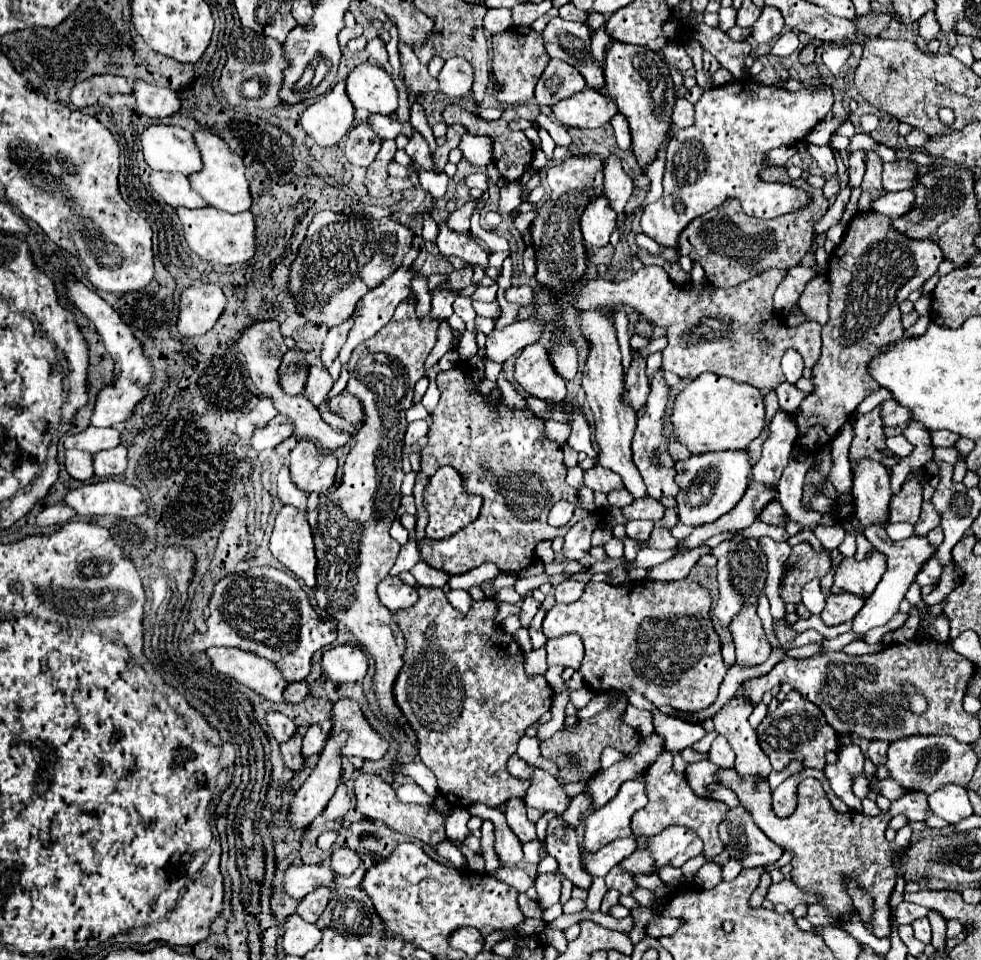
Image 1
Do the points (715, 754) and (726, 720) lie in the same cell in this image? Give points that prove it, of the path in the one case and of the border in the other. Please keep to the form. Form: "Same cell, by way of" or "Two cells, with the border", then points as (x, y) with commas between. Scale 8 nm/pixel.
Two cells, with the border (717, 734), (724, 735), (725, 739), (728, 739), (730, 746), (732, 746), (733, 748), (735, 754), (734, 769)

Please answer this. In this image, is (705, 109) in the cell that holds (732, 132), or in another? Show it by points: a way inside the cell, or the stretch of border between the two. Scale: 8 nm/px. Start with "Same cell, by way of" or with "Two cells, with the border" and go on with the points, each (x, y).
Same cell, by way of (724, 113)

